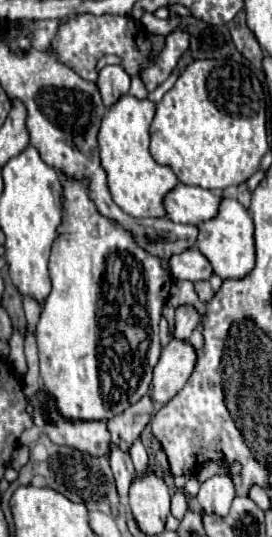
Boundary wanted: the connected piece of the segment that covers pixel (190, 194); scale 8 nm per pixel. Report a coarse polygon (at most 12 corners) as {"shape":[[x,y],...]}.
{"shape":[[180,183],[166,217],[200,225],[216,217],[220,193]]}

